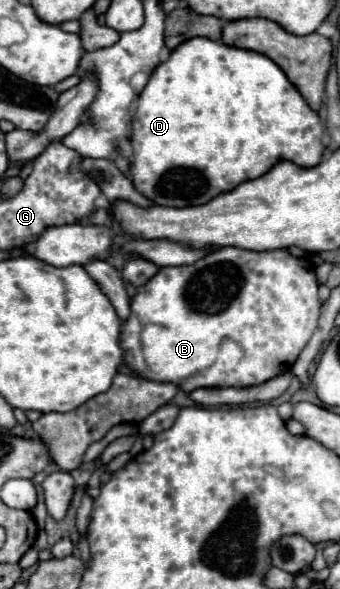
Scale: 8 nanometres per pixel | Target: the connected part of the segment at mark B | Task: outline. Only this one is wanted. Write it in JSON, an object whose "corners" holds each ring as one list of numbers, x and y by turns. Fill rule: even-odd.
{"corners":[[218,247,204,259,196,261,194,265,182,265,182,267,162,267,158,273,142,285,142,289,136,293,132,299,132,311,128,321,124,321,122,329,122,349,130,351,126,357,126,363,140,373,142,377,148,377,152,381,168,381,178,385,184,391,194,391,198,387,250,387,250,385,260,385,284,371,288,371,294,361,298,359,300,351,304,345,310,341,318,315,320,315,320,299,318,299,318,281,316,281,316,271,314,263,306,257,292,257,286,249,274,249,274,251,248,251,240,247]]}

